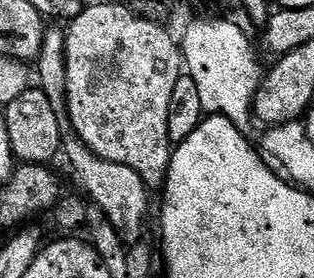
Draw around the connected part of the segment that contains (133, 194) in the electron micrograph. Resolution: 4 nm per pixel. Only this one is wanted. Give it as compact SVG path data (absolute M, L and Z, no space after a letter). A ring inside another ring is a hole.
M70 132L63 137L62 150L64 158L70 161L70 170L74 173L74 182L91 198L93 205L116 228L116 232L123 242L133 244L142 238L142 229L146 226L146 213L150 210L151 191L144 184L144 180L132 168L124 164L112 164L105 162L96 152L92 152L83 142L78 139L77 134Z

